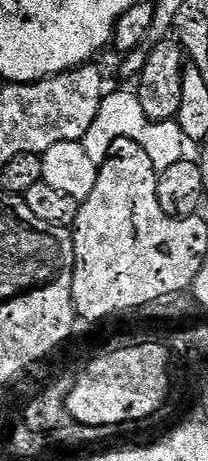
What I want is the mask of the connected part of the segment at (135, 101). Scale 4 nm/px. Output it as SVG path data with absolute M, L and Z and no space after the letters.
M111 91L105 95L102 104L99 106L98 116L95 117L94 124L87 130L82 143L89 158L101 166L111 157L115 140L120 139L130 139L132 142L138 143L140 147L146 148L151 159L154 160L157 171L160 172L183 161L185 157L186 139L181 132L179 123L174 120L171 122L151 121L142 109L139 95L136 95L133 91L132 93L112 93Z

